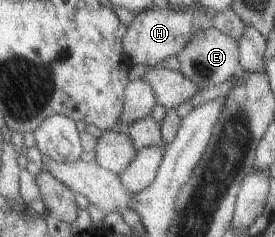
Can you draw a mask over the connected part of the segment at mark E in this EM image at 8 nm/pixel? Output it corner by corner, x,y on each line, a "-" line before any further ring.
208,28
196,32
190,43
176,56
180,63
180,71
197,83
202,89
220,85
224,81
234,79
243,73
244,69
240,63
239,40
222,33
218,28

